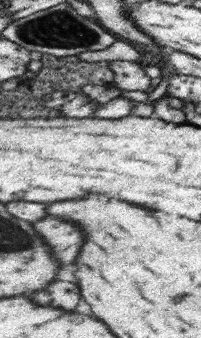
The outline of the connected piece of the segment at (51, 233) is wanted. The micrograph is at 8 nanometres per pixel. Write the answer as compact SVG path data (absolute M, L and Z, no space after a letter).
M48 216L36 224L38 232L48 240L54 254L62 264L70 264L78 258L80 248L86 244L86 232L78 224L70 220L62 220L58 216Z

